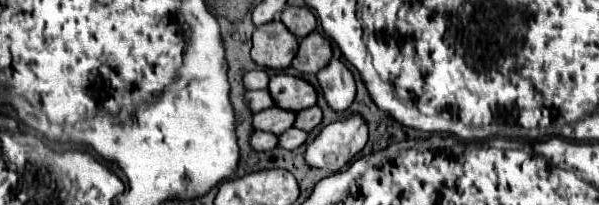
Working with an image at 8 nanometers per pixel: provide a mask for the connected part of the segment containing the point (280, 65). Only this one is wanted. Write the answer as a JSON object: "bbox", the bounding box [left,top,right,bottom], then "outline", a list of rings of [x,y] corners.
{"bbox":[251,19,299,69],"outline":[[[281,19],[259,25],[253,33],[251,59],[265,69],[287,69],[297,55],[299,39],[287,31]]]}

